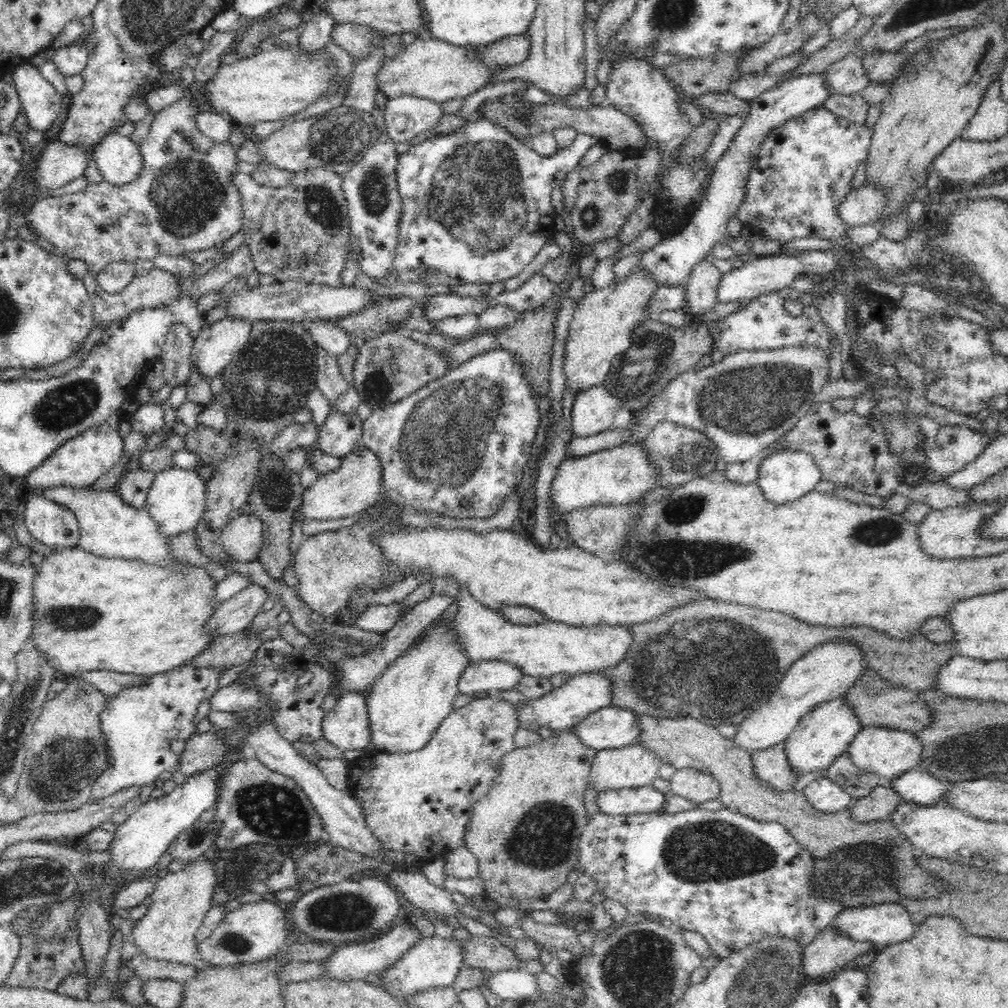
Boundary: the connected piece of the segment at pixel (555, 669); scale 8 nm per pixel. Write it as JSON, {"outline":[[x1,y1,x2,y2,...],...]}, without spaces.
{"outline":[[465,588,459,589,461,594,458,601,458,613,449,626,453,628,459,646,466,651,471,662,499,660,500,662,510,662,527,676,550,678,554,674,568,674,572,678,586,673,599,673,602,670,614,668,616,664,622,662,633,641,629,625,610,626,609,624,602,624,602,626,578,627,550,620,534,626,515,625,506,621,500,611,487,608,485,605,478,603]]}

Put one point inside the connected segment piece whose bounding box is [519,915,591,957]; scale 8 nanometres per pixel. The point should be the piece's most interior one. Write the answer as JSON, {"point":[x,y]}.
{"point":[554,937]}

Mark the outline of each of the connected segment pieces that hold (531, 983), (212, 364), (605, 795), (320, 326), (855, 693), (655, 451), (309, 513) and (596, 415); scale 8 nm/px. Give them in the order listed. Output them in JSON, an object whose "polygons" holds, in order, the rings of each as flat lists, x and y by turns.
{"polygons":[[[508,969,493,972,480,985,484,984,490,992,503,998,505,1004,512,1002,522,1004,528,1001,528,996,534,998,538,993,543,994,538,991,535,975,527,970]],[[228,316,212,324,205,325,195,338,190,360,194,361,198,371,202,375,206,375,210,380,217,374,224,374,224,372,228,371,227,366,231,364,233,359,244,348,244,345,248,343,253,323,240,317]],[[652,786,638,789,600,791,596,800,600,812,612,816,660,812,665,795]],[[328,319,309,321,307,329,314,339,314,343,320,350,325,350,328,354,342,354,352,342,349,334,346,334,344,327,338,321,328,321]],[[866,669,862,678,858,678,844,695,856,718,864,727,886,727,915,733,925,729,931,721,931,708,926,706,918,691,911,691,884,681,871,669]],[[665,420,656,424,643,445,649,458,659,468,658,480,662,488,677,487,704,476,716,470,716,462,722,459,718,447,703,432]],[[365,447,360,453,352,451,343,458,340,468,320,475,309,488,303,490,301,505,298,508,301,522,334,520,358,514,368,506,377,504,383,492,382,486,381,462,374,452]],[[603,384,578,391,571,412,574,436,587,437,610,430,620,408,618,399]]]}

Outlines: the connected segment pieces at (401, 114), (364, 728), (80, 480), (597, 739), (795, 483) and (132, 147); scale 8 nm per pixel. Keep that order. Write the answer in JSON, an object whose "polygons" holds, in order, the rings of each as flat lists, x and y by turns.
{"polygons":[[[403,95,388,100,384,111,375,102,371,114,378,130,386,131,398,143,408,142,420,132,435,128,445,113,436,102]],[[344,692,337,698,335,707,322,719,323,739,342,751,362,750,370,744,370,721,367,699,363,692]],[[108,423,93,426,63,442,41,465,32,469,25,476,25,480,32,490,36,486,42,489,52,486,89,487,99,476,106,474,119,462,123,448,124,441,119,435,118,428,114,429]],[[610,706,587,714,573,731,584,746,617,749,637,742,639,724,634,711]],[[784,448,774,450,768,457,761,459,757,475,755,481,762,489,766,500,780,505,798,500,803,494,814,490,814,486,822,479,820,467,810,455]],[[119,133,108,134,92,146,92,158,104,181,124,186,138,178,143,167,139,145]]]}

